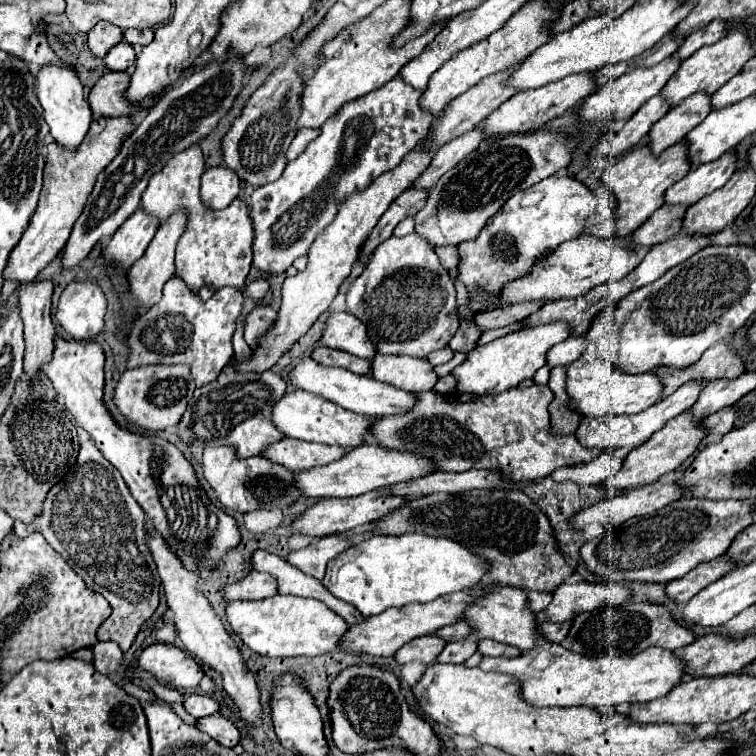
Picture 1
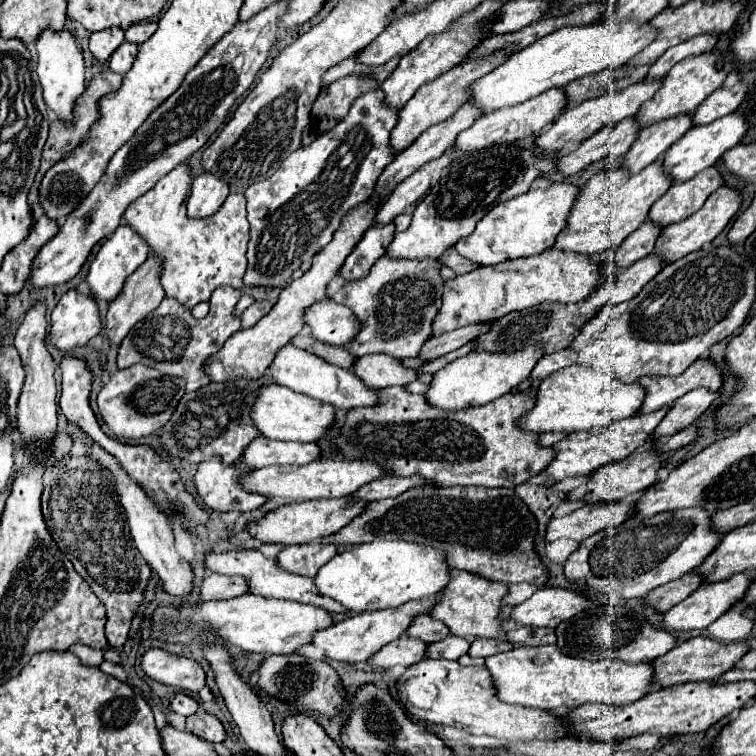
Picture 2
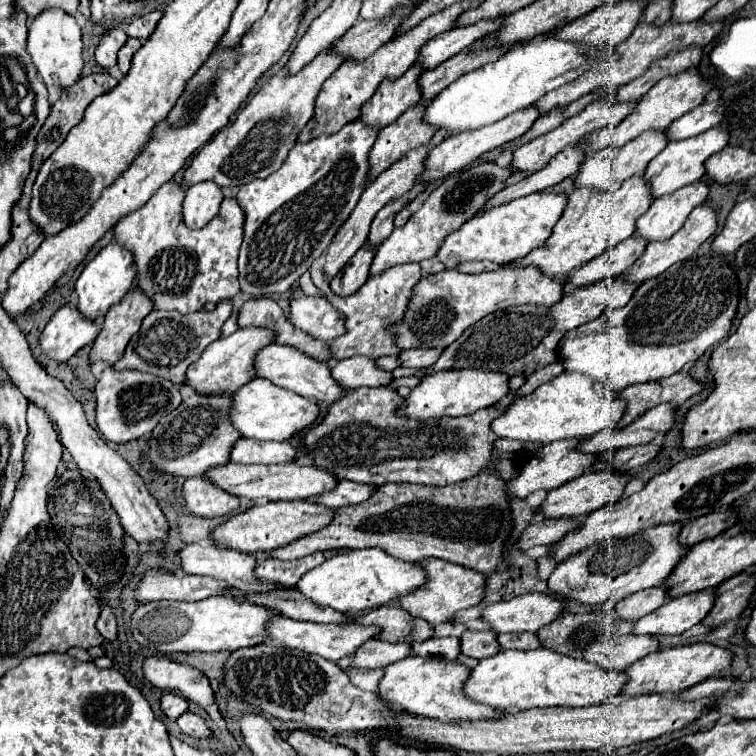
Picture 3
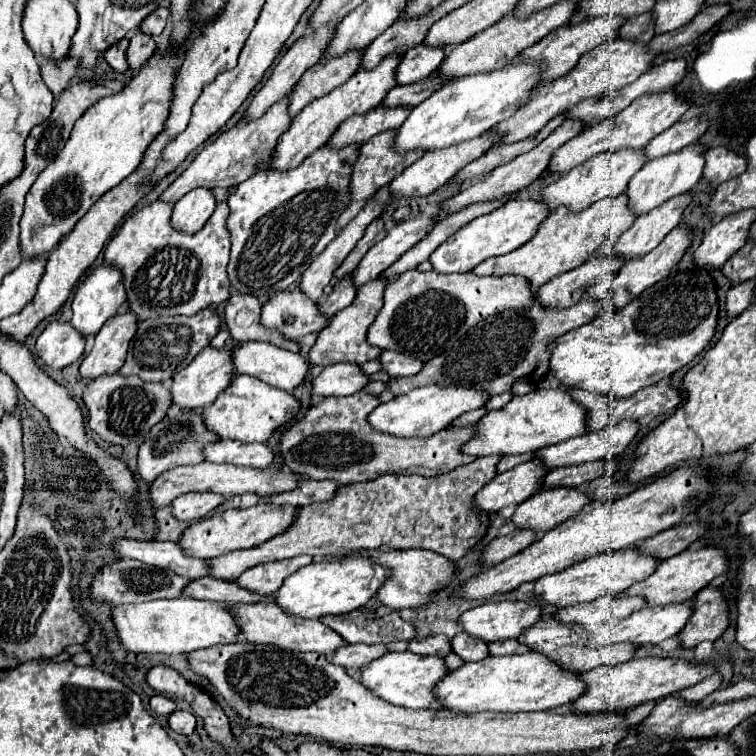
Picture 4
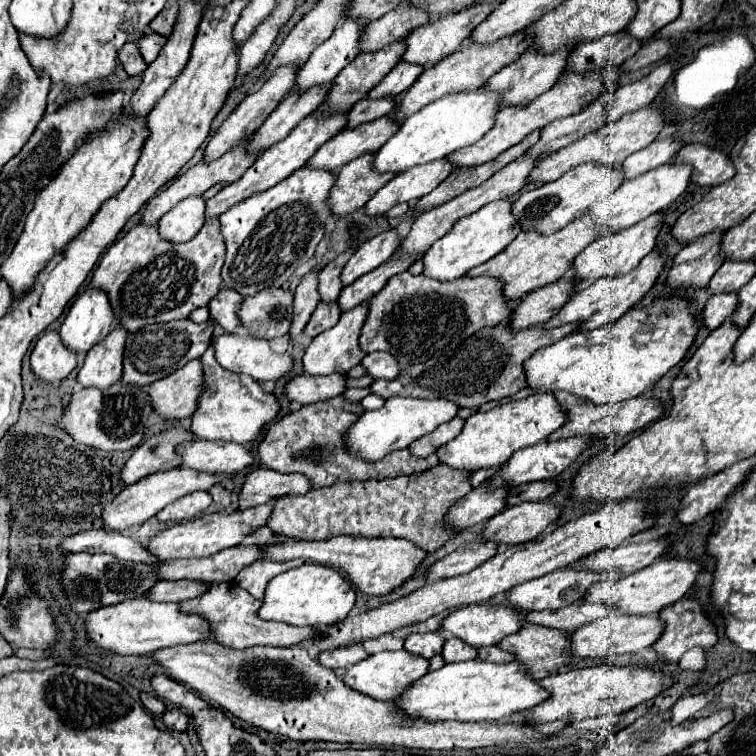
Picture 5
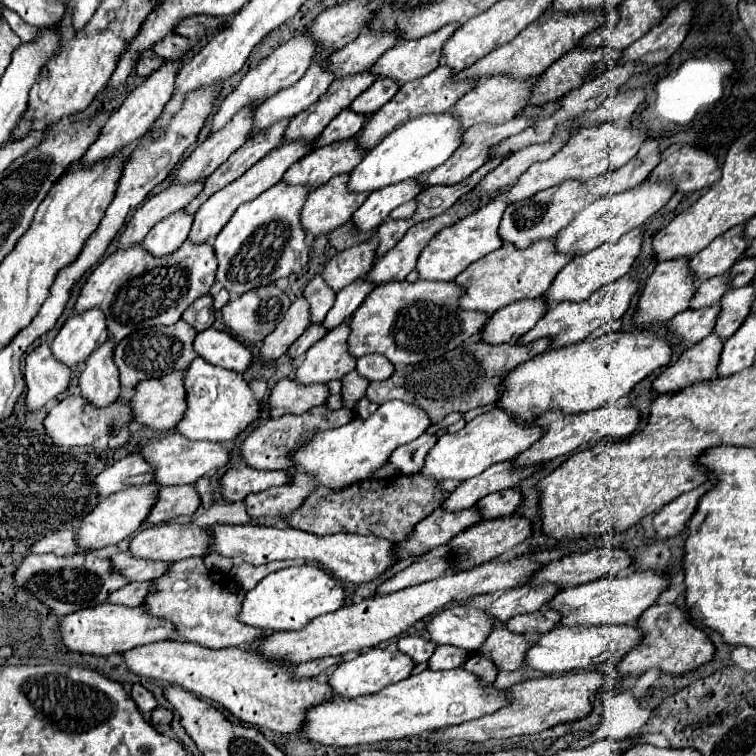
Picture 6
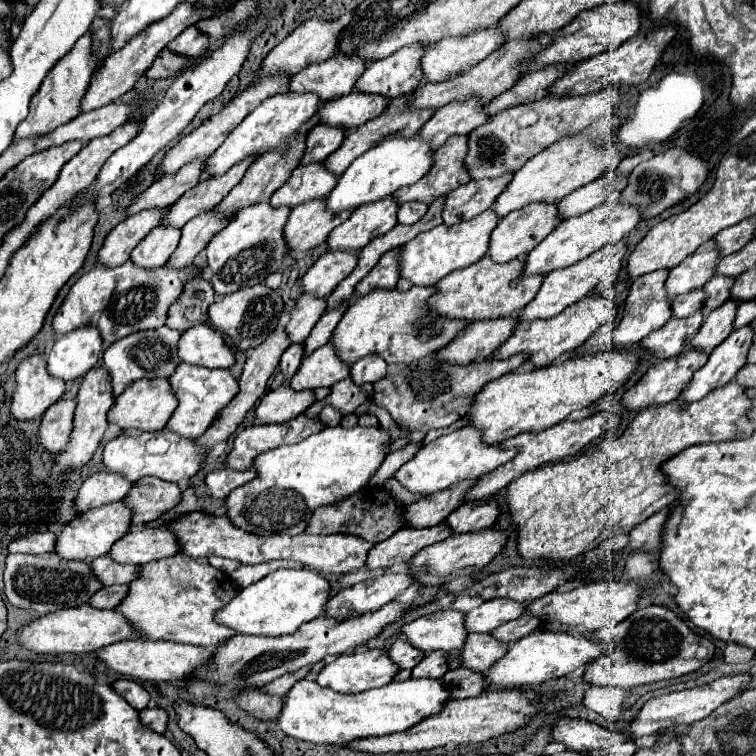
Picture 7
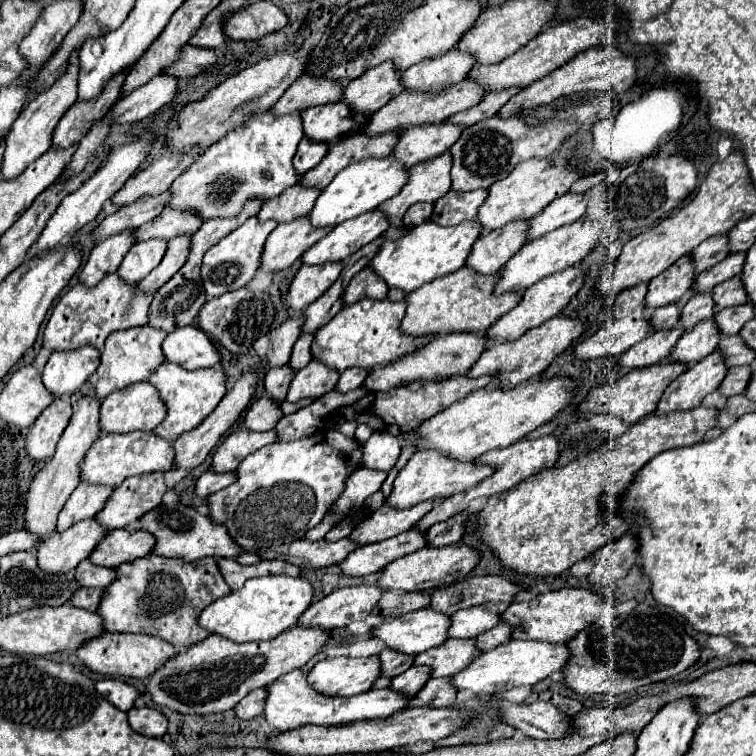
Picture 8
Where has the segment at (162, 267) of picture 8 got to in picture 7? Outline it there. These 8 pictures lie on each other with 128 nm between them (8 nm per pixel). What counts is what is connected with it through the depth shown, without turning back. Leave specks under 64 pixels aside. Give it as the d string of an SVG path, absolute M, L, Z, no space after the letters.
M206 212L200 214L196 218L192 218L184 228L182 228L182 236L180 236L180 244L176 248L176 252L170 256L170 260L166 262L168 268L186 268L194 264L194 258L208 246L208 242L212 240L212 236L216 232L220 232L224 226L228 226L228 218L222 218L216 212Z

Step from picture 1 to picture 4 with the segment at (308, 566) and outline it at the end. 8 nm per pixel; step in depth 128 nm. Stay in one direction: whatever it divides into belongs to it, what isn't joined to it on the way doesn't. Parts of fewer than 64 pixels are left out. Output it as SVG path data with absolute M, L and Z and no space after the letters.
M294 556L286 560L258 564L258 566L248 568L238 578L238 586L242 586L248 592L260 594L260 596L274 596L274 592L280 588L286 576L290 576L302 566L308 566L310 562L312 562L312 556Z

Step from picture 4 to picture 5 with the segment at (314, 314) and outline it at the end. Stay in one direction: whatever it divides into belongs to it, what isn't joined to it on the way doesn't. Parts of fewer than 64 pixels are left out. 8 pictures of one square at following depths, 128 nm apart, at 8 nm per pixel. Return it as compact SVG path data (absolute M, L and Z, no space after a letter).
M264 288L240 304L240 322L254 338L276 338L288 334L292 318L292 292L282 288Z

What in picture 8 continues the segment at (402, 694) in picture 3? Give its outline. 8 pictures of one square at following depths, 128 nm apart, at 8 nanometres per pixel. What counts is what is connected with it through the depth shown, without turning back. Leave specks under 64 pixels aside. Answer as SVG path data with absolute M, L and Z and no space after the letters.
M338 656L338 658L320 660L308 672L308 684L312 688L316 688L316 692L320 692L324 696L356 696L356 694L362 694L362 692L370 690L372 682L378 676L380 676L380 662L376 660L376 656L368 656L368 658Z

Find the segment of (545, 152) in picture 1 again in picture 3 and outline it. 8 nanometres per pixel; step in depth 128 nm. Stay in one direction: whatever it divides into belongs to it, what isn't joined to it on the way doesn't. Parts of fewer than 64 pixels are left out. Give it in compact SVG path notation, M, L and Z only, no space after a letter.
M476 162L470 164L468 168L462 168L460 172L454 172L452 176L446 176L442 184L438 184L436 190L424 200L422 208L416 214L412 214L404 226L394 228L390 238L386 238L378 246L370 266L370 276L378 276L380 272L396 264L408 264L408 262L420 262L424 258L432 258L436 254L436 248L440 248L442 240L450 232L460 228L466 220L470 220L474 212L478 212L490 196L500 192L504 188L504 182L510 176L512 176L510 166L500 168L494 162Z

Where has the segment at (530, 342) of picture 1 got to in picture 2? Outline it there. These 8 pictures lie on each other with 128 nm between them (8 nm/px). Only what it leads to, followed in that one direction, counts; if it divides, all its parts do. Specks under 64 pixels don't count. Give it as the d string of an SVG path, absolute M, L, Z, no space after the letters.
M524 348L524 352L510 352L510 354L470 352L468 356L456 358L454 362L438 370L424 398L430 406L442 408L442 410L464 410L464 408L488 404L498 396L512 392L522 380L526 380L540 358L542 358L540 348Z

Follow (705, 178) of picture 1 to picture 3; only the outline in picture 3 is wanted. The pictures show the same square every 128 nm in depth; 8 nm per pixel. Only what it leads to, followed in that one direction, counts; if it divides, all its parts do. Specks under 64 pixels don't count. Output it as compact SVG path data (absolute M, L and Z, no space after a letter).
M698 180L668 196L656 198L648 208L648 212L638 218L634 236L644 238L646 242L668 240L682 228L688 214L704 202L706 194L708 186Z

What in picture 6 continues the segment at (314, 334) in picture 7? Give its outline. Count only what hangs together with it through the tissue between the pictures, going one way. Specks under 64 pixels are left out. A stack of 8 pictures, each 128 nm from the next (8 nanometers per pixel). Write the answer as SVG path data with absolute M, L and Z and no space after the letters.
M356 280L350 286L342 288L336 294L334 308L328 312L328 316L324 318L322 326L326 330L332 330L332 328L340 326L340 322L346 322L354 314L354 310L362 304L362 300L372 292L372 288L374 288L374 284L370 284L366 280Z

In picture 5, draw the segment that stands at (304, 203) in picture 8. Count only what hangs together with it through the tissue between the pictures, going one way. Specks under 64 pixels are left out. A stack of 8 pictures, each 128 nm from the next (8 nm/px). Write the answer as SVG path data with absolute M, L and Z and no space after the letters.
M384 118L374 120L372 124L364 124L362 128L342 130L332 140L328 140L306 162L306 166L336 172L342 168L342 164L348 164L354 158L378 152L382 144L386 144L388 138L394 136L394 132L396 128L388 128L388 124L384 124Z

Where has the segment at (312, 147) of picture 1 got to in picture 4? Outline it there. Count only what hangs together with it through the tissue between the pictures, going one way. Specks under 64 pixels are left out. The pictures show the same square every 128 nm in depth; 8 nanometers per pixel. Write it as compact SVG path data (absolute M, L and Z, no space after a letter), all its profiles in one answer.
M322 146L298 168L288 172L254 174L242 182L234 194L228 196L230 216L226 220L226 226L232 238L228 276L234 290L262 298L264 294L286 290L300 278L300 272L304 272L304 268L312 264L312 260L326 248L326 244L336 238L336 218L350 204L348 172L352 172L352 160L356 160L356 156L358 150L352 152L352 148L348 148L348 152L336 152Z

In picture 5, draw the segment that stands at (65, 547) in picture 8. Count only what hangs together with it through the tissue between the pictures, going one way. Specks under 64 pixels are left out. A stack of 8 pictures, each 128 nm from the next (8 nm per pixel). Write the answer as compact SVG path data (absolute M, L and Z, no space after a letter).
M172 468L168 472L158 472L152 476L146 476L142 480L138 480L132 486L126 486L120 494L116 494L112 498L110 504L106 504L106 508L102 510L102 528L108 532L128 532L134 526L144 524L148 518L156 516L166 504L174 502L180 496L186 496L188 492L194 490L208 490L210 486L214 486L218 480L218 476L214 474L206 474L206 472L192 472L190 468Z

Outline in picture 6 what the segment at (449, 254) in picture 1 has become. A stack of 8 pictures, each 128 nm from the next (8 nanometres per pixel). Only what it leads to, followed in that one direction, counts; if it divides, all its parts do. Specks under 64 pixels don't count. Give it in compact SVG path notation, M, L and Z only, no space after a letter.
M540 240L526 250L518 250L506 244L494 250L492 254L484 256L482 260L470 264L464 272L460 272L454 278L454 282L460 288L464 288L464 294L460 296L458 306L462 310L478 310L490 316L496 310L508 306L510 302L538 298L548 290L548 284L566 266L568 260L572 260L572 256L556 256L556 252L552 252L552 240L544 240L544 242Z

